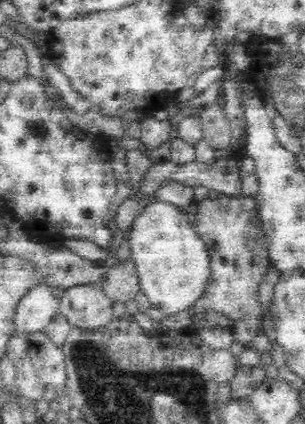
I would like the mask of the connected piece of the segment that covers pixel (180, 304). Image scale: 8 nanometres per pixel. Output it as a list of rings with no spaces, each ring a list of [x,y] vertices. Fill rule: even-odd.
[[[165,201],[145,202],[143,211],[135,215],[129,227],[124,236],[129,245],[129,258],[127,259],[135,270],[139,293],[145,294],[150,305],[158,308],[164,315],[173,315],[175,312],[188,309],[207,283],[209,258],[207,258],[208,254],[204,244],[193,230],[185,211]]]

